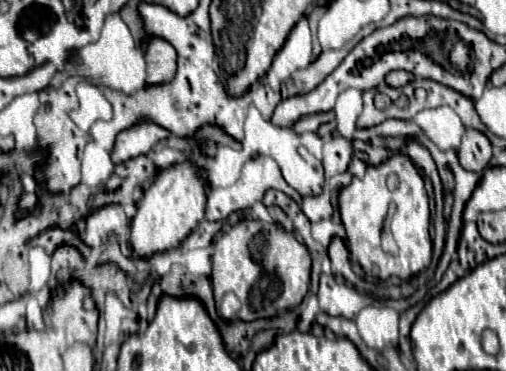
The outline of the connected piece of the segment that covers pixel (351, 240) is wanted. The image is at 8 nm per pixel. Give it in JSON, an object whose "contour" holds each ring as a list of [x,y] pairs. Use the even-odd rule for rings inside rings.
{"contour":[[[394,152],[378,166],[368,166],[362,178],[354,176],[352,182],[340,190],[340,216],[348,234],[346,242],[352,260],[356,260],[370,276],[398,276],[406,280],[430,266],[430,196],[426,192],[420,170],[404,152]],[[390,204],[396,206],[392,216],[392,234],[400,248],[396,256],[384,252],[380,246],[380,230]]]}

